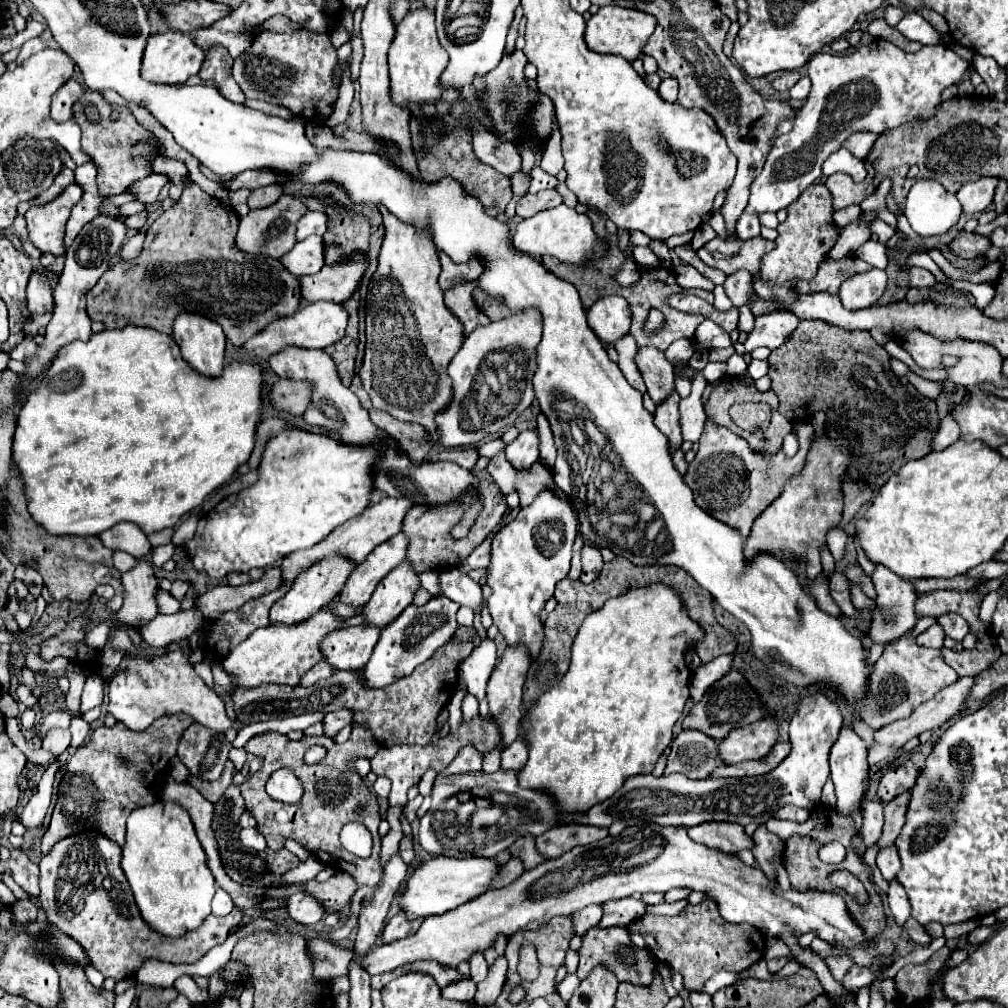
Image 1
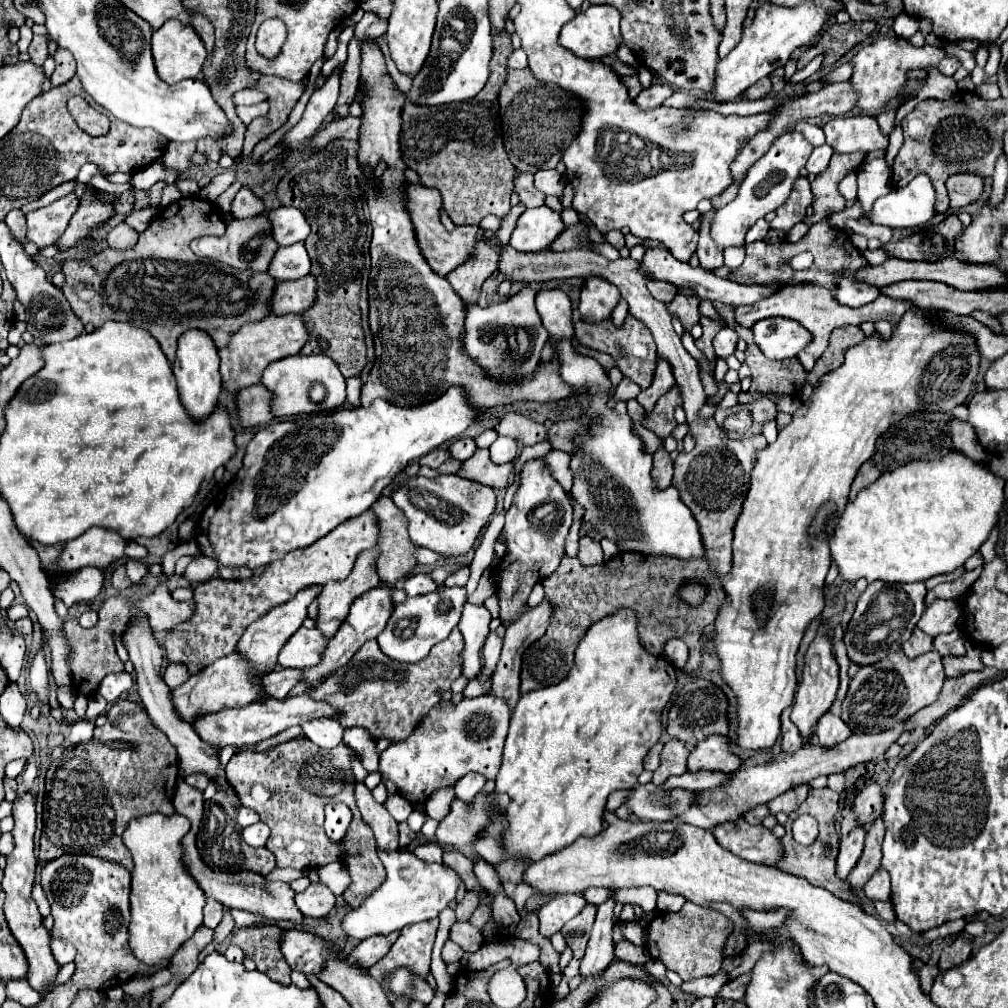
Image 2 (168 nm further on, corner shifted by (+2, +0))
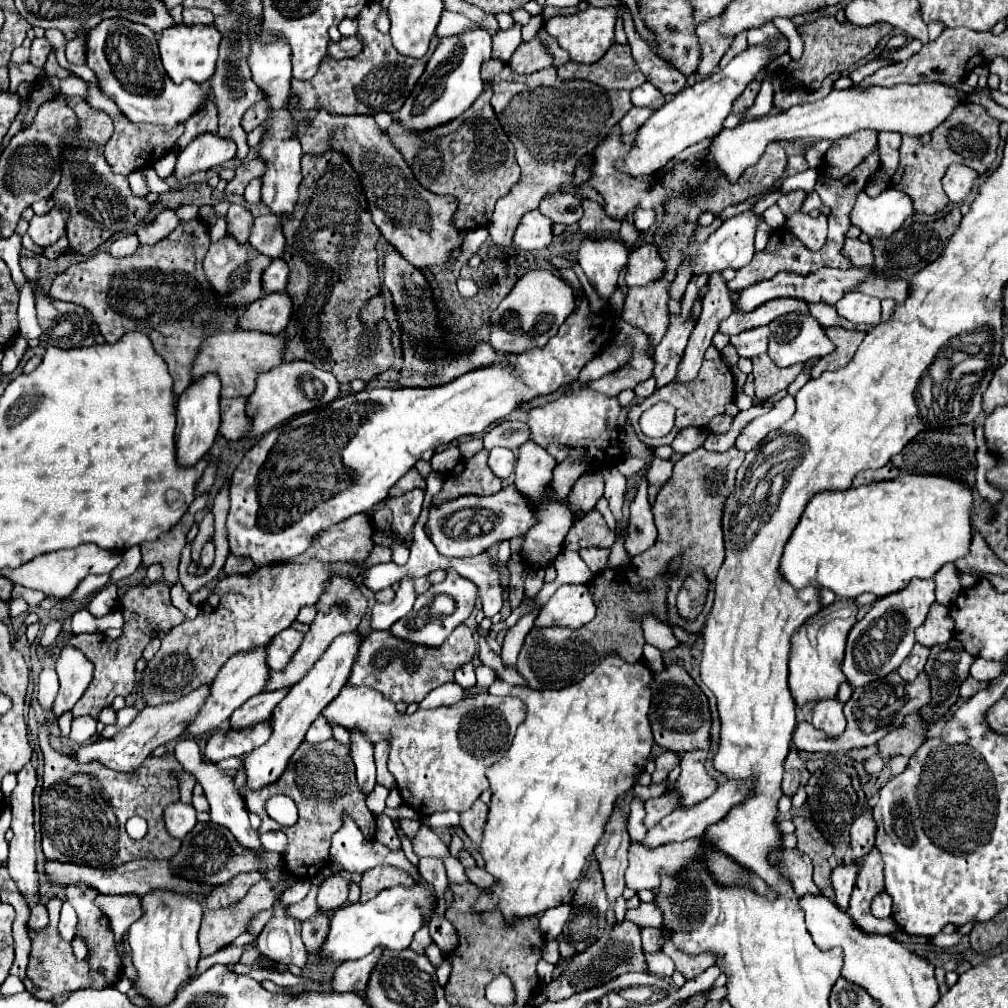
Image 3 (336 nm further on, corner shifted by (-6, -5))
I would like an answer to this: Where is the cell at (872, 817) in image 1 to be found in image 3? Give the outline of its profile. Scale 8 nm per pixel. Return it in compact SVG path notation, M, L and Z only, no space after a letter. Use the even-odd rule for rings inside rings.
M839 865L833 875L831 875L831 887L835 893L835 905L841 911L847 911L849 907L849 895L851 889L855 885L855 877L857 877L857 869L859 867L851 867L851 865Z

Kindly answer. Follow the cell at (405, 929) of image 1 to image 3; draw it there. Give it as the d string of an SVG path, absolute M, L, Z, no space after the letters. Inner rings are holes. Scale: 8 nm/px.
M375 949L371 955L357 959L357 961L347 961L341 963L331 979L331 989L335 993L357 993L361 995L361 991L365 991L367 987L367 979L371 975L371 967L375 967L375 959L379 957L379 953L383 953L383 949Z

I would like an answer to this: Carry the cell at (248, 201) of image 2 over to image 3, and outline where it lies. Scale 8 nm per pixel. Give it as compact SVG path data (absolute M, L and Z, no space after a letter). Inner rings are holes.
M231 205L225 221L227 221L227 235L231 235L237 243L247 243L247 235L251 231L251 213L243 205Z

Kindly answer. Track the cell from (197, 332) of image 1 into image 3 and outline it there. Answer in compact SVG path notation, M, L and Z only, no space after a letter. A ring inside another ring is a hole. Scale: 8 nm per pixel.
M207 375L207 379L201 379L199 383L191 383L187 391L179 397L177 429L175 429L177 465L193 467L195 463L199 463L211 449L217 431L219 431L219 379Z

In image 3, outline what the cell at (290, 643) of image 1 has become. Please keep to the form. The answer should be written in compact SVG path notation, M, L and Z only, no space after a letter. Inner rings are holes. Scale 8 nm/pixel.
M199 687L197 691L191 691L189 695L183 695L181 699L177 699L175 703L163 703L157 707L145 707L125 729L121 729L119 733L115 733L111 739L99 739L95 743L87 743L81 745L75 751L75 759L79 763L91 763L91 761L99 761L101 765L113 769L113 771L121 771L121 773L129 773L135 771L143 759L147 755L151 755L151 751L159 745L167 745L169 741L175 741L183 735L183 727L187 727L187 723L197 715L199 707L203 705L203 699L207 697L209 687Z

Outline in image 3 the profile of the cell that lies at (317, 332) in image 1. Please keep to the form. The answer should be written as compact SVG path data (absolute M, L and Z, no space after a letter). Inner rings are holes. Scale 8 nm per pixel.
M215 331L207 335L197 349L191 367L191 379L197 381L207 373L215 373L221 379L221 397L247 397L255 389L259 373L277 367L283 361L283 339L279 335L267 335L257 331Z

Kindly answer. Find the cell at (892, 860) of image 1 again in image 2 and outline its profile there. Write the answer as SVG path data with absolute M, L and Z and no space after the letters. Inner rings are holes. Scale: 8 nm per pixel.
M879 868L871 880L865 884L865 896L871 900L889 900L891 896L891 878L885 868Z

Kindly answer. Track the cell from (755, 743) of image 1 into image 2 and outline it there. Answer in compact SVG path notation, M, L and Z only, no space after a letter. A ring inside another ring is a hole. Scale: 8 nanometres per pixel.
M711 736L697 744L689 758L689 770L721 770L735 772L741 766L741 758L731 752L731 742L727 736Z

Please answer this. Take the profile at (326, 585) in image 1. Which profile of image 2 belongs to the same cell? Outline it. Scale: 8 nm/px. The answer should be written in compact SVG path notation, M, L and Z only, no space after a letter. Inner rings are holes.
M307 586L303 590L299 590L299 594L295 594L287 604L283 606L275 606L269 610L269 614L261 616L257 622L253 622L245 634L241 636L237 650L247 656L247 660L253 664L253 670L257 674L265 674L271 672L277 666L277 654L279 650L285 646L285 642L301 628L303 620L307 618L307 606L317 600L317 596L323 592L323 586Z

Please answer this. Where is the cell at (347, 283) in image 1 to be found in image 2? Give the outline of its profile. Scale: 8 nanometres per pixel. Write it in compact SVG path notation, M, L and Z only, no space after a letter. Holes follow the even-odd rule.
M307 274L299 280L279 282L275 288L275 298L271 300L271 314L283 316L291 312L309 310L317 300L317 280L315 276Z

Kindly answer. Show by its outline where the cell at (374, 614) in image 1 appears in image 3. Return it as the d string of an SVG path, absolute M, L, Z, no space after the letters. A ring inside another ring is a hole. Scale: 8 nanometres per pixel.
M357 631L337 635L333 639L333 643L327 647L327 651L319 657L319 661L307 671L307 675L299 683L291 685L289 693L275 705L275 709L273 709L273 713L269 717L271 719L271 737L269 737L269 741L263 743L261 747L257 747L255 751L243 755L241 771L247 777L247 787L249 789L259 791L265 785L275 783L283 775L289 757L301 745L309 725L321 715L321 711L339 695L341 687L347 683L351 667L355 663L359 643L361 643L361 637L357 635Z

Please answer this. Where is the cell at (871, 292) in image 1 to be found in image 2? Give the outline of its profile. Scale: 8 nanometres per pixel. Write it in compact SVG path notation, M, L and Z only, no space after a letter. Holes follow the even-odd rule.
M843 278L839 282L835 298L839 298L839 302L843 302L845 306L859 308L859 306L865 306L867 302L873 302L879 294L881 292L877 286L871 286L867 282L855 280L855 278Z

